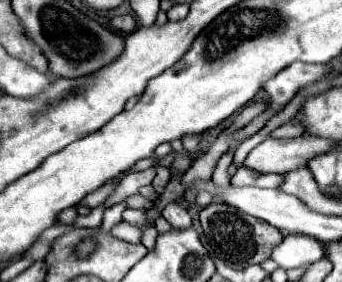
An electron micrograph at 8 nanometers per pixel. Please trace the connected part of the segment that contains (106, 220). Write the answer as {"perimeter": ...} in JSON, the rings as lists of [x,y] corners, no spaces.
{"perimeter":[[[125,201],[115,203],[115,205],[111,205],[109,209],[105,209],[105,217],[103,217],[103,225],[101,225],[101,229],[103,229],[103,231],[111,231],[111,227],[113,227],[115,223],[121,221],[121,215],[123,215],[125,209],[127,209]]]}

